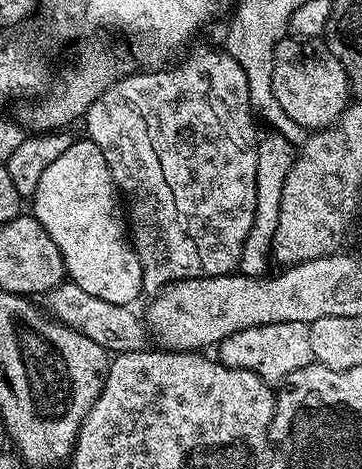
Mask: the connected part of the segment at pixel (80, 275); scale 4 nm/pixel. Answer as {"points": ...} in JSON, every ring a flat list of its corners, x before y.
{"points":[[81,138,81,142,80,139,73,140,70,148,66,148,66,152,62,152,62,156,58,156,58,160,54,160,54,164,46,168,46,172,42,172,42,180,38,180,38,188,30,199,30,214,39,220,42,228,46,228,50,240,54,240,64,261,65,275,71,282,78,284,78,288,83,288,85,292,90,292,90,296,110,300,110,304,132,306,144,289,142,264,132,247,130,230,118,201,116,183,113,182,112,173,106,164,106,156,102,156,102,148,98,148,98,144,94,144,91,138]]}

